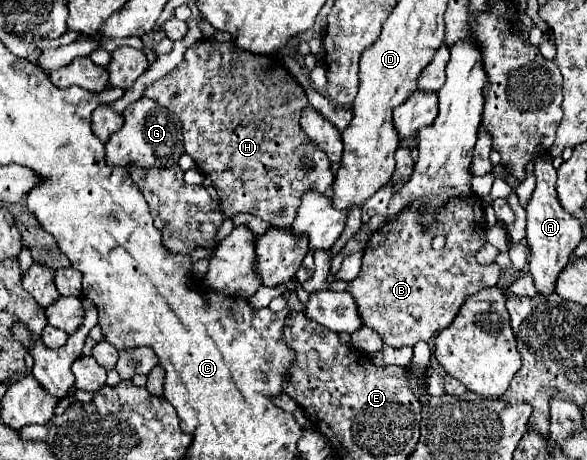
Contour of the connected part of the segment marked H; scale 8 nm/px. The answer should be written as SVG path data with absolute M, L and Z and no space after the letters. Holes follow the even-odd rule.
M199 40L185 52L183 62L161 80L147 86L143 90L143 96L155 100L157 104L179 116L183 124L185 152L195 160L193 162L187 154L181 156L179 168L187 172L197 166L199 172L211 178L213 186L221 190L219 202L227 218L233 218L241 212L249 212L253 216L263 218L271 226L291 226L301 204L301 196L309 190L325 194L327 188L333 184L329 158L317 144L313 144L313 140L309 140L309 136L305 136L299 126L301 112L309 106L307 96L279 58L271 60L271 56L255 56L249 52L241 52L235 50L229 42L221 44ZM305 156L315 160L315 168L303 168L301 158ZM281 208L285 208L285 216L277 216Z

